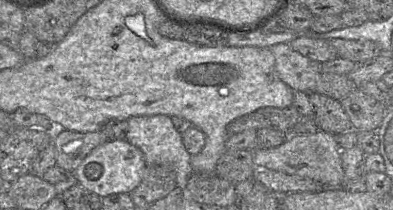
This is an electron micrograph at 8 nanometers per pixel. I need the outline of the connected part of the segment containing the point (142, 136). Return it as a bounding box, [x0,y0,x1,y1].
[126,115,193,190]

